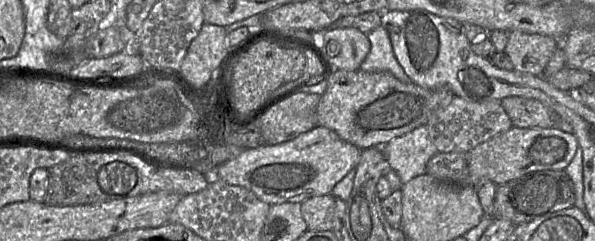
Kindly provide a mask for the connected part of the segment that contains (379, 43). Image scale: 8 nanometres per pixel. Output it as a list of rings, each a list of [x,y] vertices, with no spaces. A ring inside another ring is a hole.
[[[380,26],[370,31],[367,37],[371,48],[360,68],[367,72],[387,71],[401,82],[411,83],[394,54],[388,31]]]

